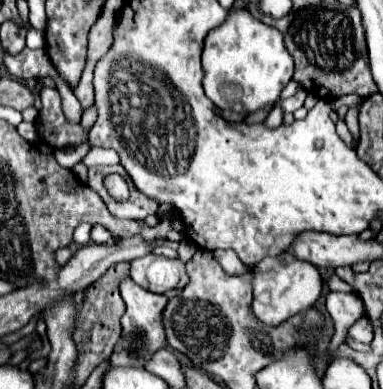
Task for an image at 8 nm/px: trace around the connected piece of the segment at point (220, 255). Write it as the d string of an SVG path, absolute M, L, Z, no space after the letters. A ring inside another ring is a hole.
M215 250L213 254L215 254L215 260L221 264L221 268L223 268L227 274L237 276L237 274L245 274L245 272L251 270L249 266L245 266L245 264L237 258L237 254L235 254L233 250Z

